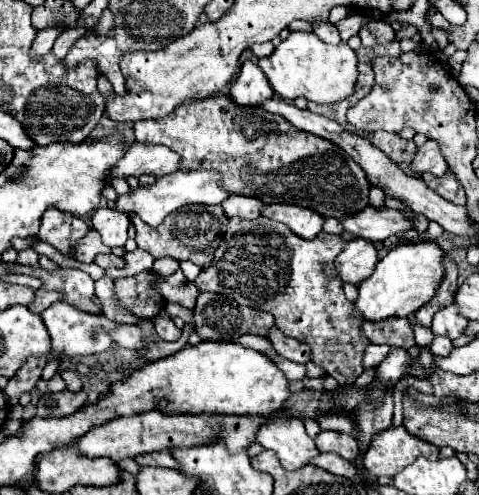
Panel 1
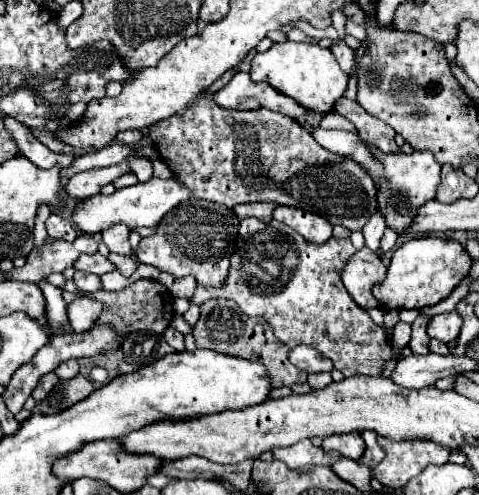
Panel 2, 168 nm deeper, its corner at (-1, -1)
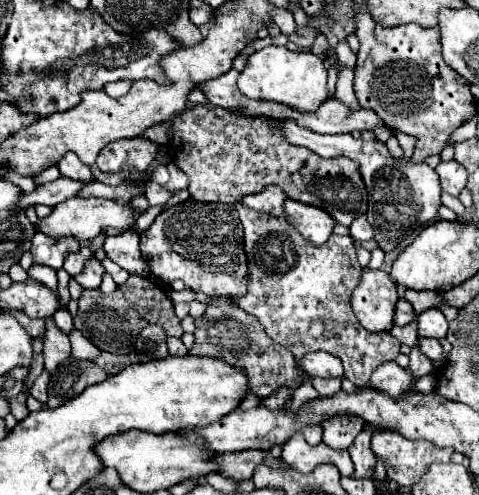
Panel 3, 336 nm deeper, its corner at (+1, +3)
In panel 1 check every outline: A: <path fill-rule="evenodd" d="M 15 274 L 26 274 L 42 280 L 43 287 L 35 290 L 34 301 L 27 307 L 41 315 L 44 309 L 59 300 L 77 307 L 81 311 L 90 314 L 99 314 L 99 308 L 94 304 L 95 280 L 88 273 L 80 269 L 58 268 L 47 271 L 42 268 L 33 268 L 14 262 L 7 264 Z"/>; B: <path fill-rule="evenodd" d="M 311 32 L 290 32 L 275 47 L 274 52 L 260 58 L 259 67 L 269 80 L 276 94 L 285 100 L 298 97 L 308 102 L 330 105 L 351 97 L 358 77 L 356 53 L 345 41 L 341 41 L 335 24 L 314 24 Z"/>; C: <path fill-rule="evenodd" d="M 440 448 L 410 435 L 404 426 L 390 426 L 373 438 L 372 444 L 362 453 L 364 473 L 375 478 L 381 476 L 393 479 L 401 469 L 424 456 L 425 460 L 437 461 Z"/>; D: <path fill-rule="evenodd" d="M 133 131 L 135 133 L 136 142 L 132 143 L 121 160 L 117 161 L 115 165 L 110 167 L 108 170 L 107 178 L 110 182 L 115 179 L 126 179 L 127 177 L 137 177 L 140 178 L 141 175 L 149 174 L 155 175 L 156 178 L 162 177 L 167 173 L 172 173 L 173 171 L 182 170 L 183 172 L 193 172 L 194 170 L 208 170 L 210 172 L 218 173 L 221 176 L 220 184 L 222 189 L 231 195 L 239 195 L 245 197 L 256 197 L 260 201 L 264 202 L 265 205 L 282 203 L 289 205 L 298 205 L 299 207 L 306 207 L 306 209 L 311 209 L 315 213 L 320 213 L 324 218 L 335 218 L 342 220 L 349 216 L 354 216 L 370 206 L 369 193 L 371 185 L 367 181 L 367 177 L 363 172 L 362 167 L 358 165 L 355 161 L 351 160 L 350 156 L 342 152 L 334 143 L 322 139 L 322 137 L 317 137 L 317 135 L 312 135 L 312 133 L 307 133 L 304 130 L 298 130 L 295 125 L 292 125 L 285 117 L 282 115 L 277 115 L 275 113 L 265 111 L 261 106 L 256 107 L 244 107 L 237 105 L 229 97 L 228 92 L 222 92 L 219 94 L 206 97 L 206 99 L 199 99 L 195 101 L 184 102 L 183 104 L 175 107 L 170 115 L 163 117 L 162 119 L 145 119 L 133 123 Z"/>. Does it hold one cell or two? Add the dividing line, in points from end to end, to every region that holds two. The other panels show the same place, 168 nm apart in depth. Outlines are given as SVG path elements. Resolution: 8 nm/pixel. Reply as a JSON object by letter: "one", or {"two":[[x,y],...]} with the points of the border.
{"A":{"two":[[43,287],[60,290],[63,293],[63,298]]},"B":{"two":[[312,33],[327,43],[336,44],[341,41]]},"C":"one","D":{"two":[[136,142],[159,143],[170,148],[178,155],[179,169]]}}

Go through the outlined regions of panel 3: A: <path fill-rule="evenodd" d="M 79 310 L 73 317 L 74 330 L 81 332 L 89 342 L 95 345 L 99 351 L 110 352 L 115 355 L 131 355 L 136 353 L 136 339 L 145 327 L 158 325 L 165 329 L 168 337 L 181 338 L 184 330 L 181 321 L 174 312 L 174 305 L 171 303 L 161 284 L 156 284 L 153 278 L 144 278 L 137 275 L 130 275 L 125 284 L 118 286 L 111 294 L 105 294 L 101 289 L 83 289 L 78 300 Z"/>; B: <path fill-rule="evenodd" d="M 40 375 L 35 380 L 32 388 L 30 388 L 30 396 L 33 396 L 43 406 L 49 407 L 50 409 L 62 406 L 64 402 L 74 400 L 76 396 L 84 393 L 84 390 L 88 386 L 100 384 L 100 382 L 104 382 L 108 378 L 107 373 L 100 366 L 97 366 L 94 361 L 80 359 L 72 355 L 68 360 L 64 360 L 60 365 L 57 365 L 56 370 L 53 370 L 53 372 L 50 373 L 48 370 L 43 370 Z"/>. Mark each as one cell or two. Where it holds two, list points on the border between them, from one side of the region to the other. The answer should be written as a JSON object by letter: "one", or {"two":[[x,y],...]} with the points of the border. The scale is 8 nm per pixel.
{"A":"one","B":{"two":[[50,373],[47,389],[45,405]]}}

